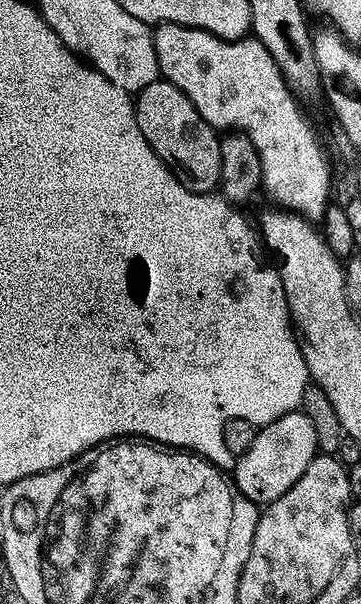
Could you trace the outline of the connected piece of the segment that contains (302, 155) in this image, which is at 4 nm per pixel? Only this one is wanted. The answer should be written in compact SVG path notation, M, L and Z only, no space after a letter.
M160 25L154 30L155 50L157 51L157 63L159 64L160 74L168 81L178 87L185 95L189 95L189 99L193 103L193 107L197 107L197 111L201 111L201 115L207 122L215 128L216 131L238 131L244 133L251 140L253 147L257 147L257 155L261 159L261 171L263 172L263 189L273 200L276 206L282 207L284 210L298 213L301 217L306 217L312 223L322 222L328 205L332 204L331 197L331 165L327 162L327 157L323 154L323 145L319 142L319 137L315 134L315 129L311 126L309 118L303 114L303 109L299 106L300 98L292 93L288 87L287 81L281 75L281 71L277 67L277 63L273 63L273 55L269 55L269 51L265 51L263 44L259 42L253 35L240 37L237 41L224 41L222 37L218 37L215 33L206 33L203 29L194 29L188 25Z

